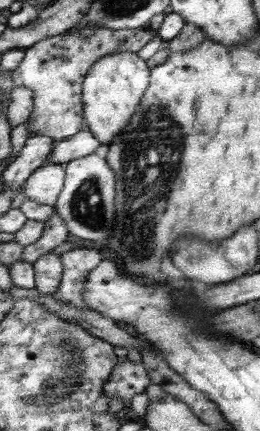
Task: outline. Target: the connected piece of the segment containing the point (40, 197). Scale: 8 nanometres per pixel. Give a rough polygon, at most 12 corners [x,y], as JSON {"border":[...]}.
{"border":[[47,163],[19,193],[54,207],[64,188],[65,164]]}

